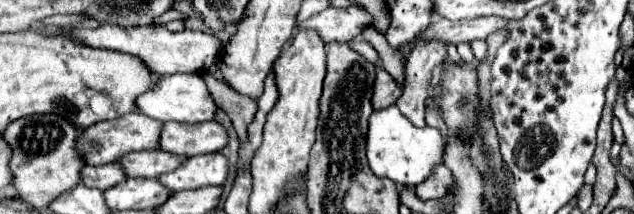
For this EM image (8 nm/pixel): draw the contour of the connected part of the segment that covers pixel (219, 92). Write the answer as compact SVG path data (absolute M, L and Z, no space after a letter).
M205 73L203 75L217 107L225 109L225 113L231 117L233 121L233 127L237 131L237 137L241 143L249 141L249 135L247 135L247 127L251 125L253 121L253 113L257 111L257 101L253 101L251 97L241 97L237 91L233 91L229 85L217 81L213 77L213 73Z

